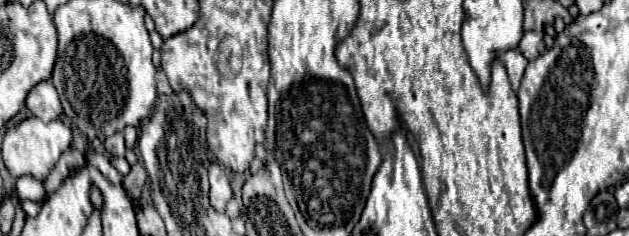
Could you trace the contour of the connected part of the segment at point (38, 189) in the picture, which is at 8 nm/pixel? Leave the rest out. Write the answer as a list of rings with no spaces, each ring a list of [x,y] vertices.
[[[24,175],[16,181],[16,195],[18,195],[20,201],[26,201],[26,199],[42,201],[44,199],[44,187],[38,179],[34,179],[30,175]]]

